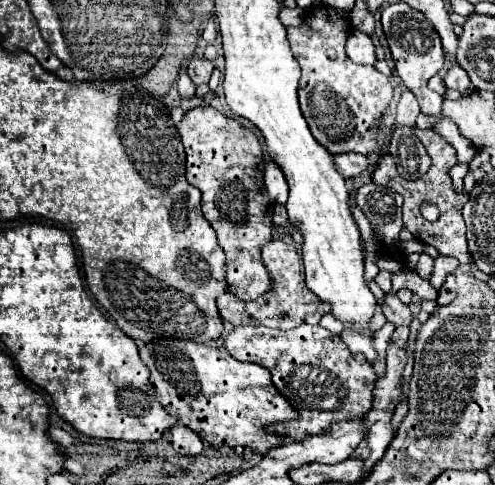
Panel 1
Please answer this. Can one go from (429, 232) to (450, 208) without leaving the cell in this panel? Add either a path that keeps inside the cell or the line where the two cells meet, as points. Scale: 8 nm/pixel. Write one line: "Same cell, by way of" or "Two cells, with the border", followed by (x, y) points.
Same cell, by way of (445, 218)

